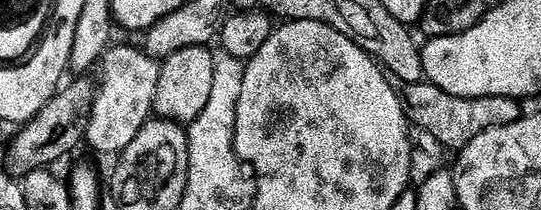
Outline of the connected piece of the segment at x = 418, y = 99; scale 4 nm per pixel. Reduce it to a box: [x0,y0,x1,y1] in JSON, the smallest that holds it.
[385,72,521,150]

